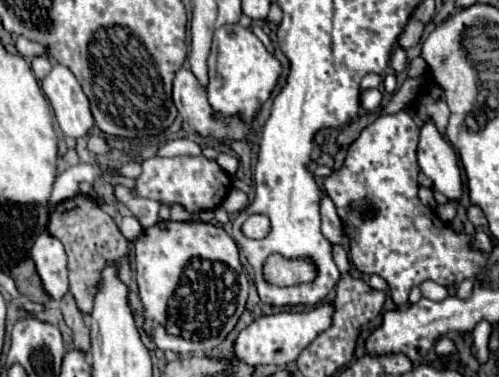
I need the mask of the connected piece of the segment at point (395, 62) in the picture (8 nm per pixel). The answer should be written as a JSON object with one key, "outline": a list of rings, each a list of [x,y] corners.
{"outline":[[[403,47],[395,49],[395,51],[393,51],[393,55],[391,55],[391,65],[393,65],[395,73],[405,71],[405,61],[407,61],[407,53],[405,53],[405,49],[403,49]]]}

